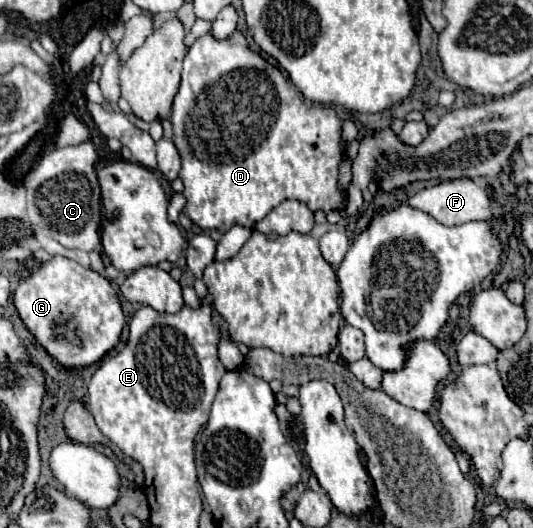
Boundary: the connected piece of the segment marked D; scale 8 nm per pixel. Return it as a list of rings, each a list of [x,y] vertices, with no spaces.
[[[208,32],[208,34],[204,34],[204,36],[200,36],[190,48],[188,48],[188,54],[186,54],[186,58],[184,58],[184,70],[182,70],[182,84],[180,84],[180,90],[178,90],[178,94],[176,94],[176,98],[174,98],[174,106],[172,106],[172,116],[170,116],[170,122],[172,122],[172,126],[174,126],[174,144],[176,144],[176,148],[178,148],[178,152],[180,152],[180,158],[182,158],[182,162],[186,164],[186,166],[192,166],[192,162],[194,162],[194,158],[196,160],[200,160],[202,162],[202,178],[184,178],[184,176],[188,176],[188,170],[186,170],[186,174],[182,174],[182,182],[184,182],[184,198],[186,198],[186,208],[184,208],[184,214],[186,216],[190,216],[190,220],[194,222],[194,224],[198,224],[200,228],[204,228],[204,230],[220,230],[220,232],[228,232],[232,226],[244,226],[244,228],[250,228],[256,220],[262,220],[270,210],[274,210],[276,206],[280,206],[284,200],[298,200],[298,202],[304,202],[312,212],[316,212],[316,210],[320,210],[320,212],[324,212],[324,214],[328,214],[330,210],[342,210],[344,206],[346,206],[346,192],[342,192],[340,190],[340,186],[338,186],[338,180],[340,180],[340,164],[342,162],[346,162],[348,160],[348,154],[346,154],[346,146],[344,146],[344,142],[342,142],[342,118],[336,114],[336,110],[332,108],[332,106],[322,106],[322,104],[312,104],[312,102],[308,102],[308,100],[304,100],[302,98],[302,94],[298,92],[298,88],[276,68],[276,66],[272,66],[270,62],[266,62],[258,52],[254,52],[254,50],[250,50],[250,46],[248,46],[248,42],[246,42],[246,36],[242,34],[242,32],[234,32],[232,36],[228,36],[228,38],[224,38],[224,40],[218,40],[218,38],[214,38],[212,36],[212,32]]]

